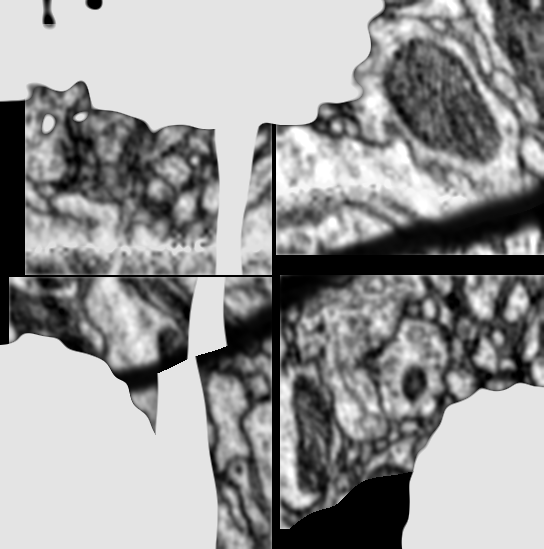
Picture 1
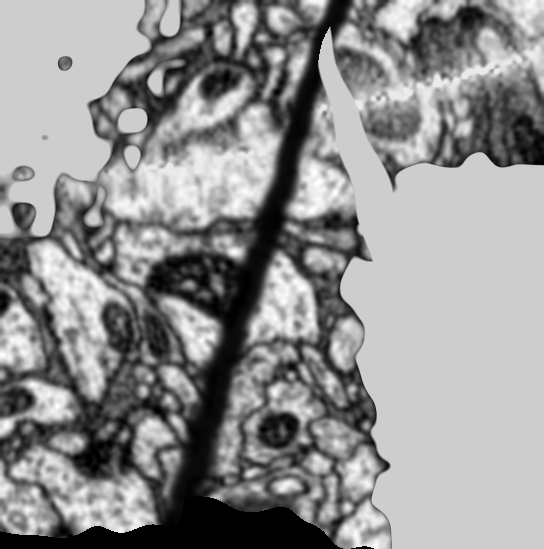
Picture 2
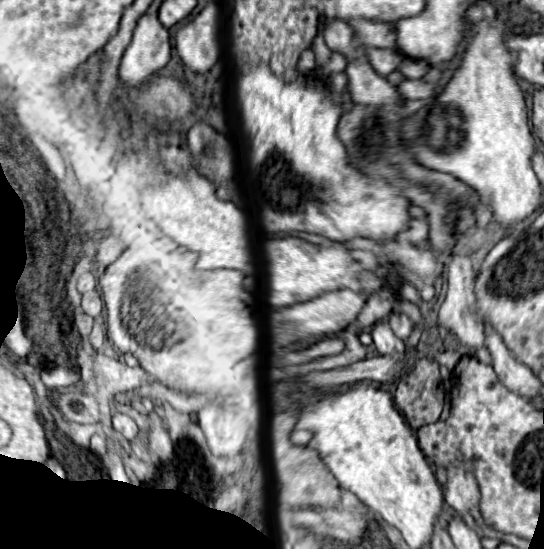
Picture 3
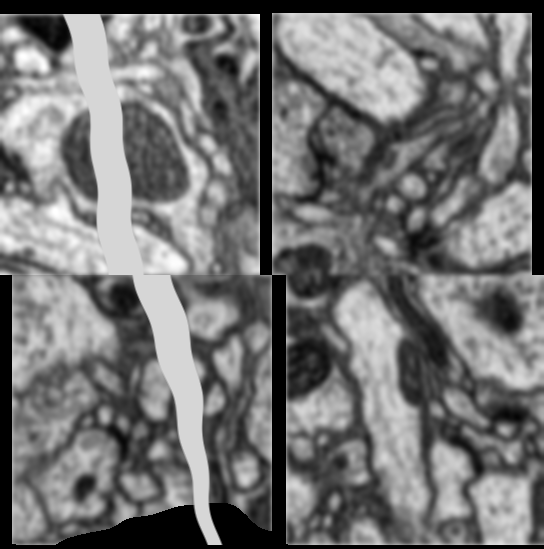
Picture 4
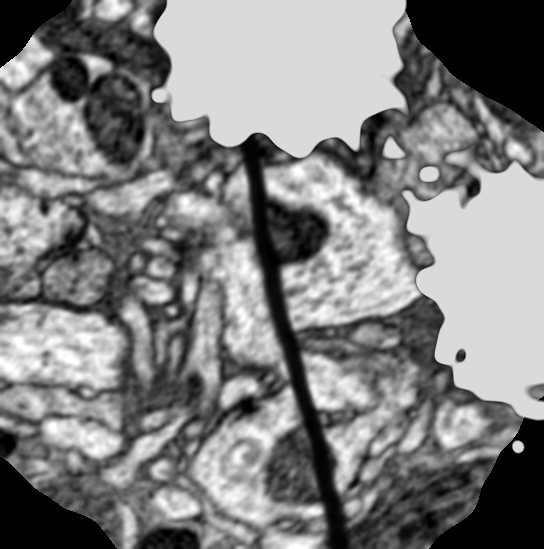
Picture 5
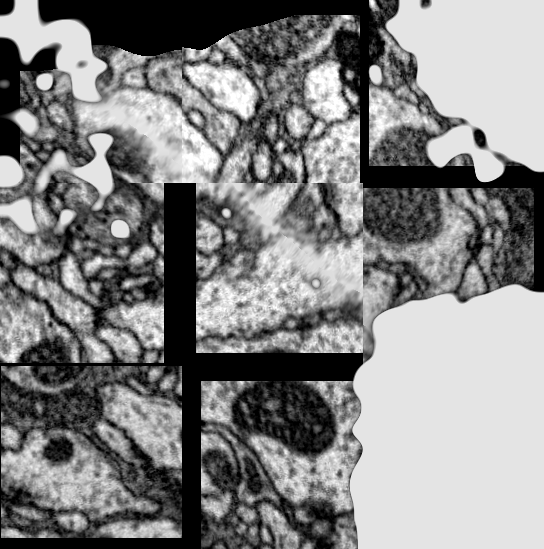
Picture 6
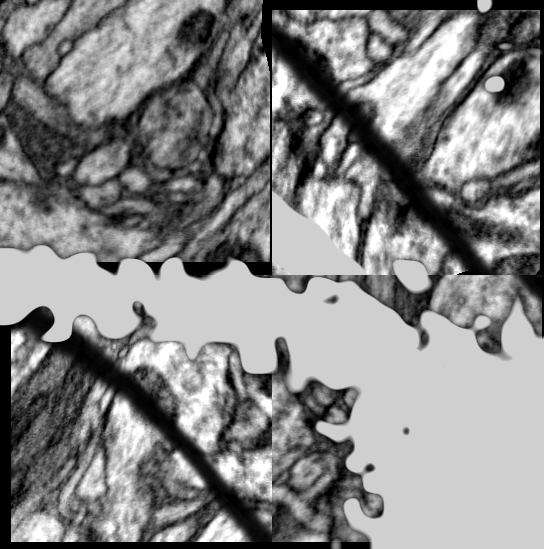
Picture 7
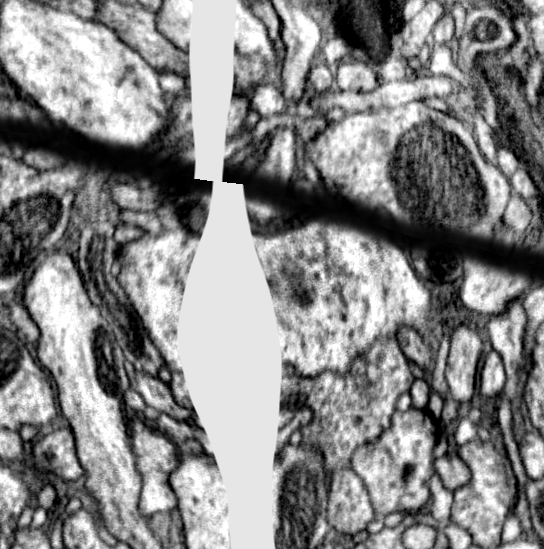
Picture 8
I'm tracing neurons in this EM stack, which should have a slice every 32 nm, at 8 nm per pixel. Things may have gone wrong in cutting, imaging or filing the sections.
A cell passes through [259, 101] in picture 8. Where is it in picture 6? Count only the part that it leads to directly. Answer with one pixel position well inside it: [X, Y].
[264, 162]

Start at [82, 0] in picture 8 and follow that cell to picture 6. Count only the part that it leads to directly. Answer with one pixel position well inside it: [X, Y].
[136, 77]

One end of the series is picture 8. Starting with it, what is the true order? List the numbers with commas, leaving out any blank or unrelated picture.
8, 4, 1, 3, 5, 2, 7, 6

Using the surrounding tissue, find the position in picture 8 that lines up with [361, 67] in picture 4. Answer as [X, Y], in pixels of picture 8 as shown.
[98, 87]

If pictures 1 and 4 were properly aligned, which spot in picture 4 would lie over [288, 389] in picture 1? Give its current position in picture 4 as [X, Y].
[528, 489]

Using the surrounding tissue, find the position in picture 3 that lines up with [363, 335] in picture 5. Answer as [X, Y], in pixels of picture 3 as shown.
[221, 160]

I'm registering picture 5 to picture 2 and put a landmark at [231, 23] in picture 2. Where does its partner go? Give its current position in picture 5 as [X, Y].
[149, 433]

